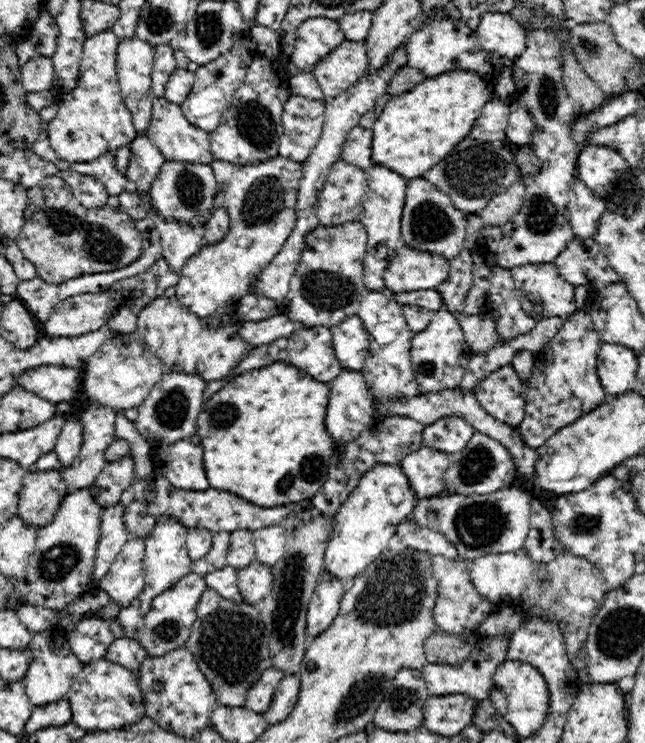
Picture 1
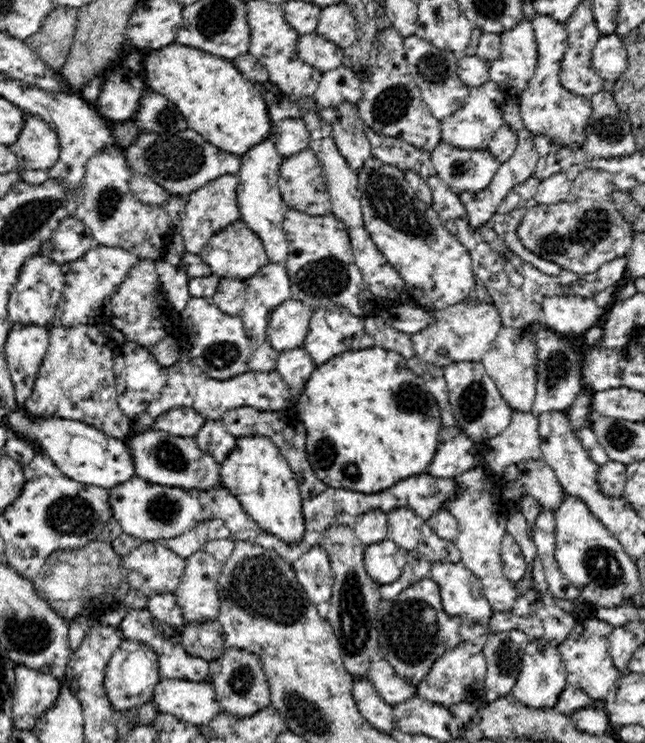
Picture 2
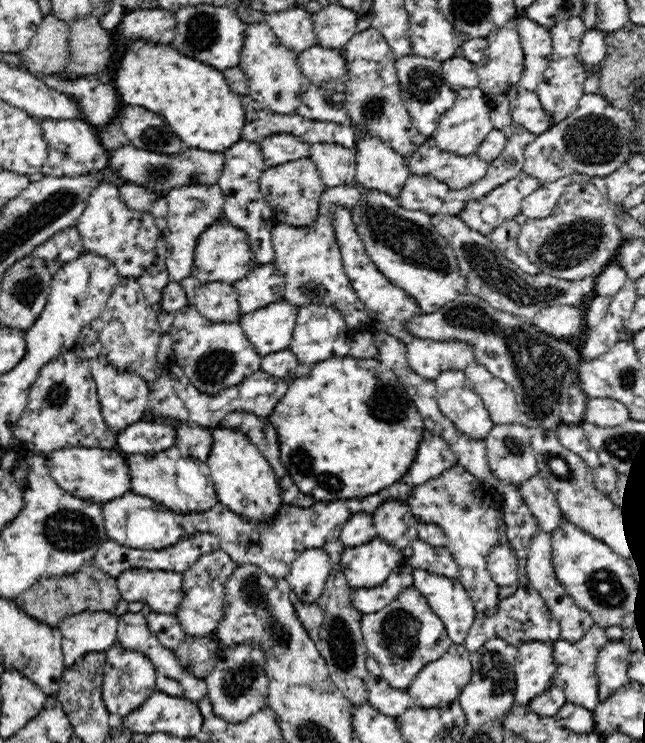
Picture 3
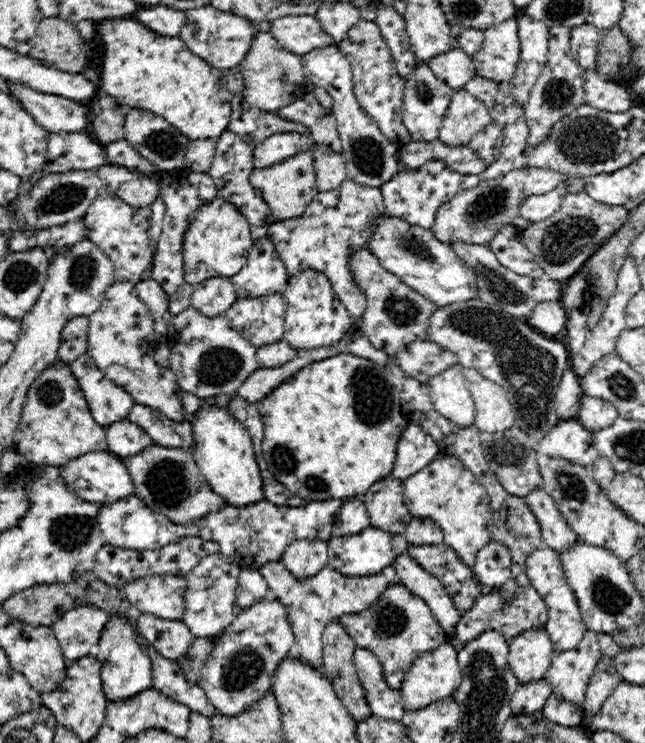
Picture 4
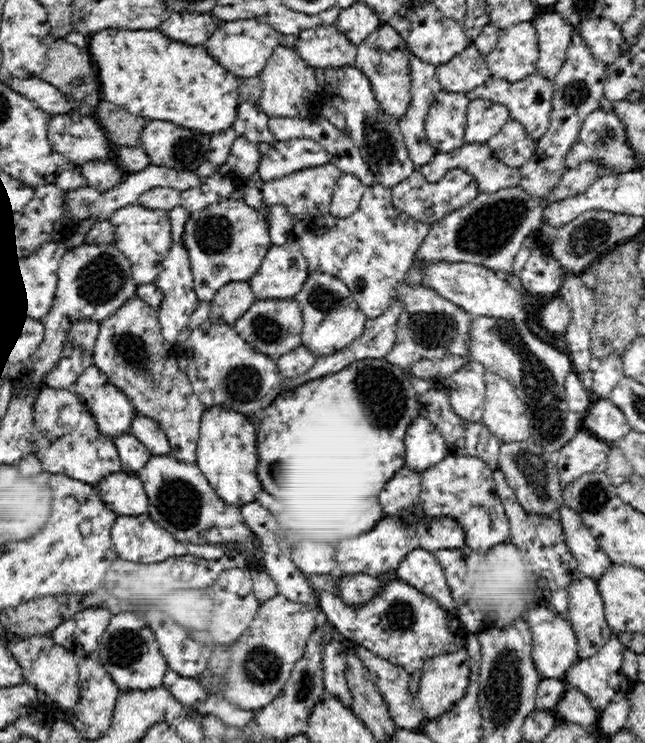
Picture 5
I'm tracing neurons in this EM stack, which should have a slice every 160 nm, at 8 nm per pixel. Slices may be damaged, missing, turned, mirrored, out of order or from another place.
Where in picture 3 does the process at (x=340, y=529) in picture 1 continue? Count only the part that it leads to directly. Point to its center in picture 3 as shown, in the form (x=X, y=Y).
(x=245, y=483)

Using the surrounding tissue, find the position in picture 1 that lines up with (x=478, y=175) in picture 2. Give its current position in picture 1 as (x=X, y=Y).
(x=175, y=185)

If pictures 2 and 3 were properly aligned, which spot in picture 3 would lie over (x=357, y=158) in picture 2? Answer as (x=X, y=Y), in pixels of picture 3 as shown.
(x=348, y=169)

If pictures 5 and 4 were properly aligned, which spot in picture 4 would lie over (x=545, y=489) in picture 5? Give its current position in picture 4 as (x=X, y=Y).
(x=525, y=484)

